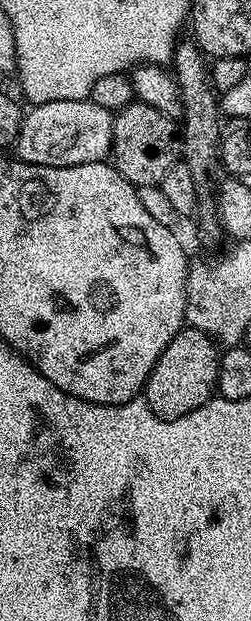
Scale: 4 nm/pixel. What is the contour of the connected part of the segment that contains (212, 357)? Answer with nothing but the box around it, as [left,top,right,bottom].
[143,327,218,419]

